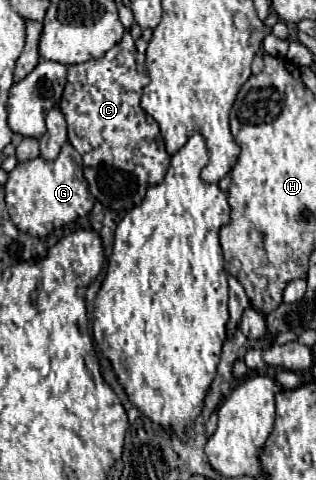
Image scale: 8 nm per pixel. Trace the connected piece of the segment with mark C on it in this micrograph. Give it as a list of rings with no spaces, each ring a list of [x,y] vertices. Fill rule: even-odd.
[[[123,34],[121,42],[115,44],[115,48],[111,48],[103,58],[67,68],[67,84],[65,84],[59,108],[67,120],[69,142],[81,154],[83,174],[89,182],[91,194],[101,204],[113,210],[131,210],[133,206],[141,204],[145,190],[153,184],[159,184],[169,168],[171,156],[165,150],[159,124],[149,114],[145,114],[139,104],[143,88],[149,82],[151,80],[145,66],[145,56],[135,50],[135,42],[131,34]]]

